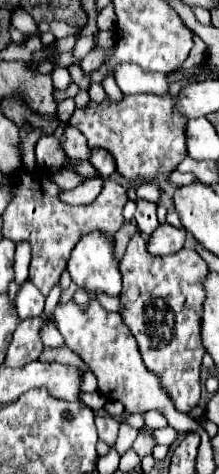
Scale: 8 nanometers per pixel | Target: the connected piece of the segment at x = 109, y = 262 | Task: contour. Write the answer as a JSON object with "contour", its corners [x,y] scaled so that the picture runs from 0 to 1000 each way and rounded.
{"contour":[[[416,489],[352,511],[306,553],[306,574],[425,629],[443,616],[489,624],[553,616],[553,574],[516,540],[516,506],[461,489]]]}

